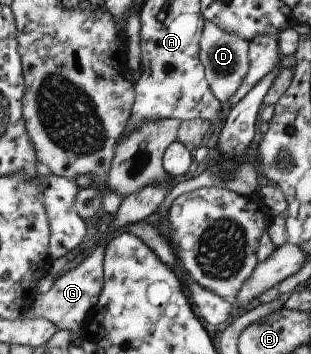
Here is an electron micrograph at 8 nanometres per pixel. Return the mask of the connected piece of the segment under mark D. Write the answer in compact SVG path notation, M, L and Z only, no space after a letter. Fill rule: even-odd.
M204 20L198 44L199 63L203 66L207 85L215 99L219 103L225 103L225 101L229 101L233 97L233 93L235 93L239 83L243 81L247 69L249 69L249 59L247 59L249 43L245 39L241 39L241 37L225 33L221 27L215 27L215 23Z

